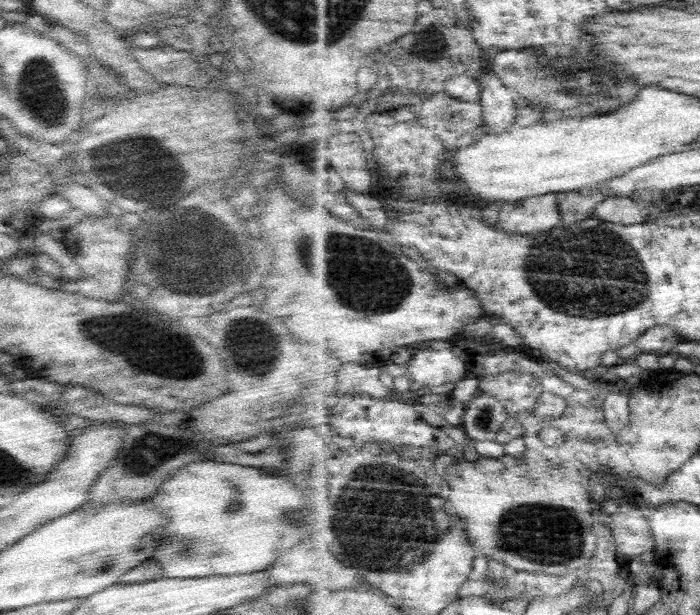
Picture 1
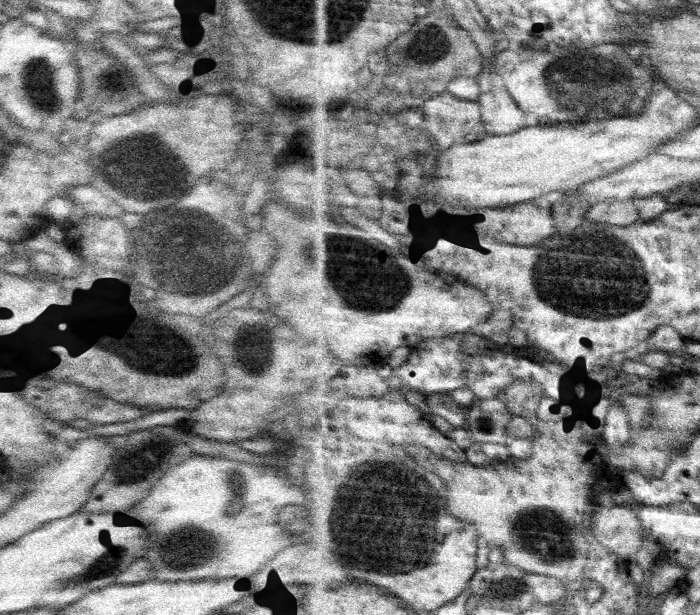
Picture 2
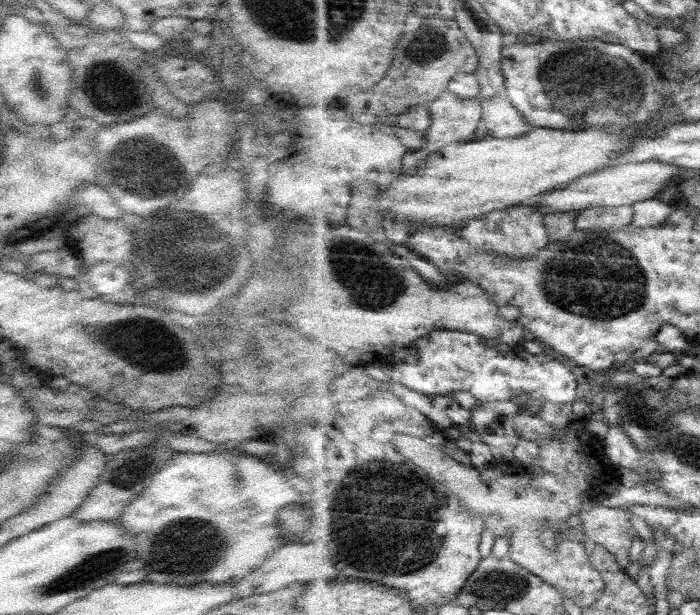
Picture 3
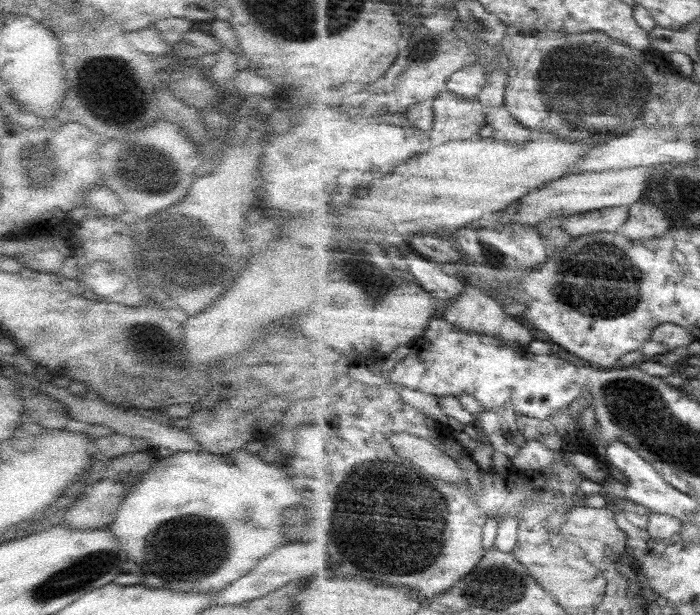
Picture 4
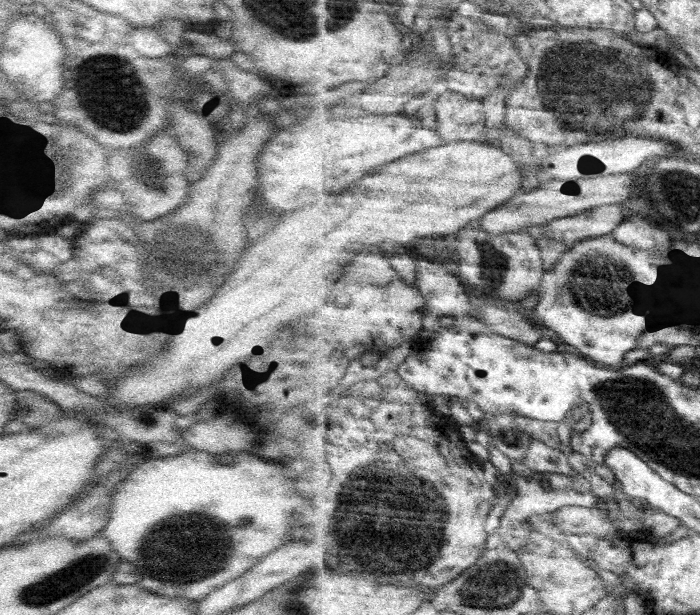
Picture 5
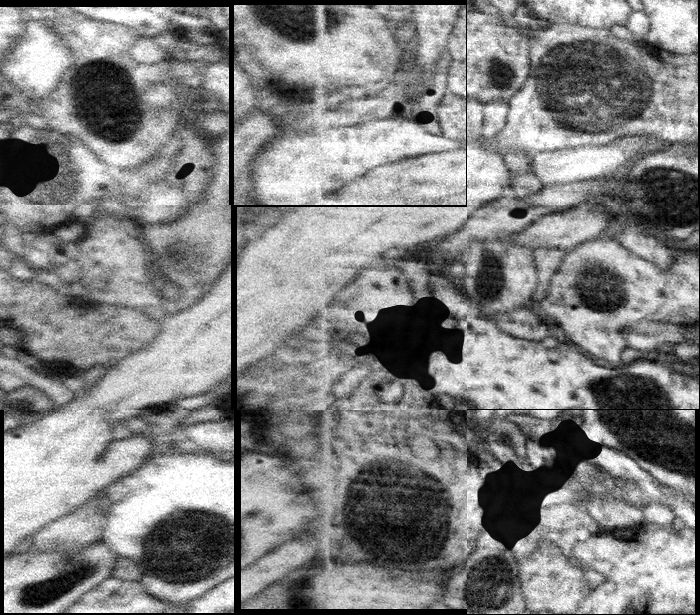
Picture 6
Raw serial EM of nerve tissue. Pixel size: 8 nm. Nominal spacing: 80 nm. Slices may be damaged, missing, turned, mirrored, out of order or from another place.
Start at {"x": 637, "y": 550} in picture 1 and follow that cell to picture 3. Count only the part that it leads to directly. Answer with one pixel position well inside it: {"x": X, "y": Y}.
{"x": 613, "y": 527}

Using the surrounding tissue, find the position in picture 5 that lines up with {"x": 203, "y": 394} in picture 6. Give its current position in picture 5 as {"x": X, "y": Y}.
{"x": 206, "y": 395}

